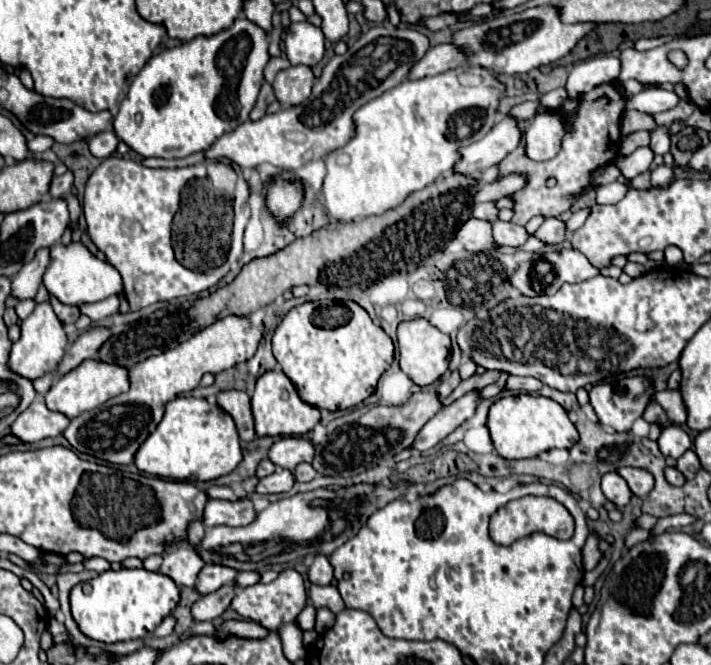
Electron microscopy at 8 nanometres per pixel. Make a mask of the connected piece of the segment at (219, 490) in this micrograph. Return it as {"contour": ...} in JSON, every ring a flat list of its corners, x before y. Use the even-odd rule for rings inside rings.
{"contour":[[210,486,206,490,208,498,220,498,220,500,238,500,234,490,230,486]]}

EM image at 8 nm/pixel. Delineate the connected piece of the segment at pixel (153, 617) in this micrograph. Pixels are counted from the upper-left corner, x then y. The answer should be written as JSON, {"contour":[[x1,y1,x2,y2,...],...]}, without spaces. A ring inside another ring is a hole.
{"contour":[[144,568,136,570,106,570,88,582,80,582,72,588,70,604,72,616,80,630,100,642,122,642,146,638,154,628,176,608,180,590,172,578,150,572]]}

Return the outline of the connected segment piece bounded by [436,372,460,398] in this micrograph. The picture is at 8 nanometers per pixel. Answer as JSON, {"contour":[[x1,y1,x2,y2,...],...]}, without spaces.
{"contour":[[452,372,452,374,450,374,446,380,442,380,442,384,438,386,438,390,436,390,438,398,446,398,458,384,460,384,460,376,458,376,458,372]]}

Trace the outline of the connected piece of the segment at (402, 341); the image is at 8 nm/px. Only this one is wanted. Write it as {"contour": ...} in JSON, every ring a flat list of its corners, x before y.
{"contour":[[426,318,400,322,400,326,398,326,398,346,400,346,400,368,418,386,428,386,428,384,436,382,448,370,450,336,440,332,438,328,434,328]]}

